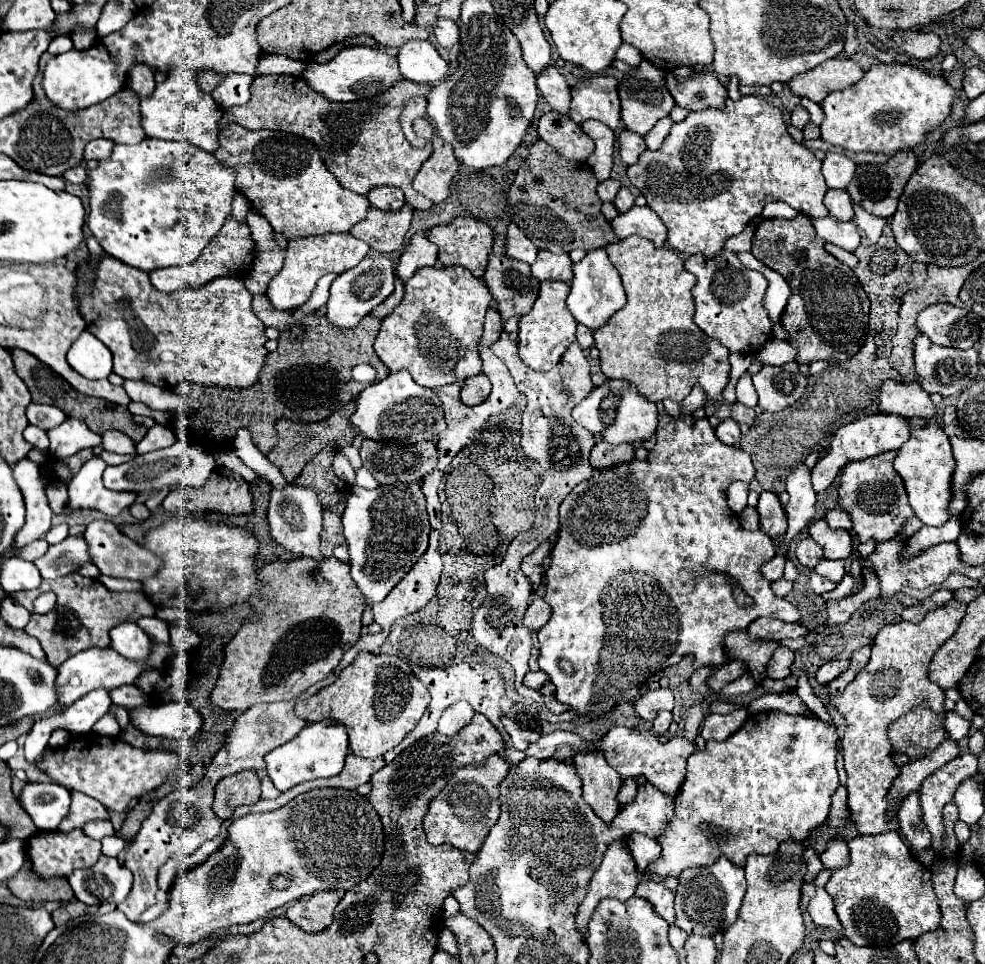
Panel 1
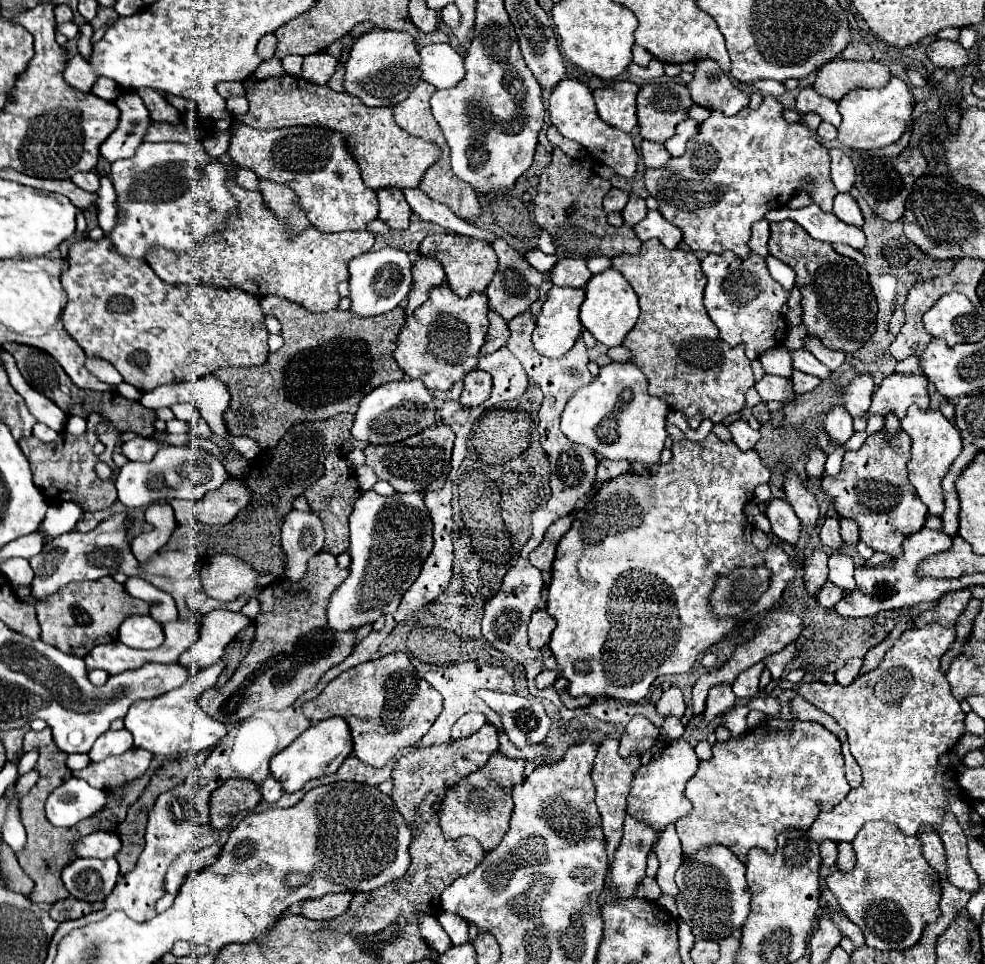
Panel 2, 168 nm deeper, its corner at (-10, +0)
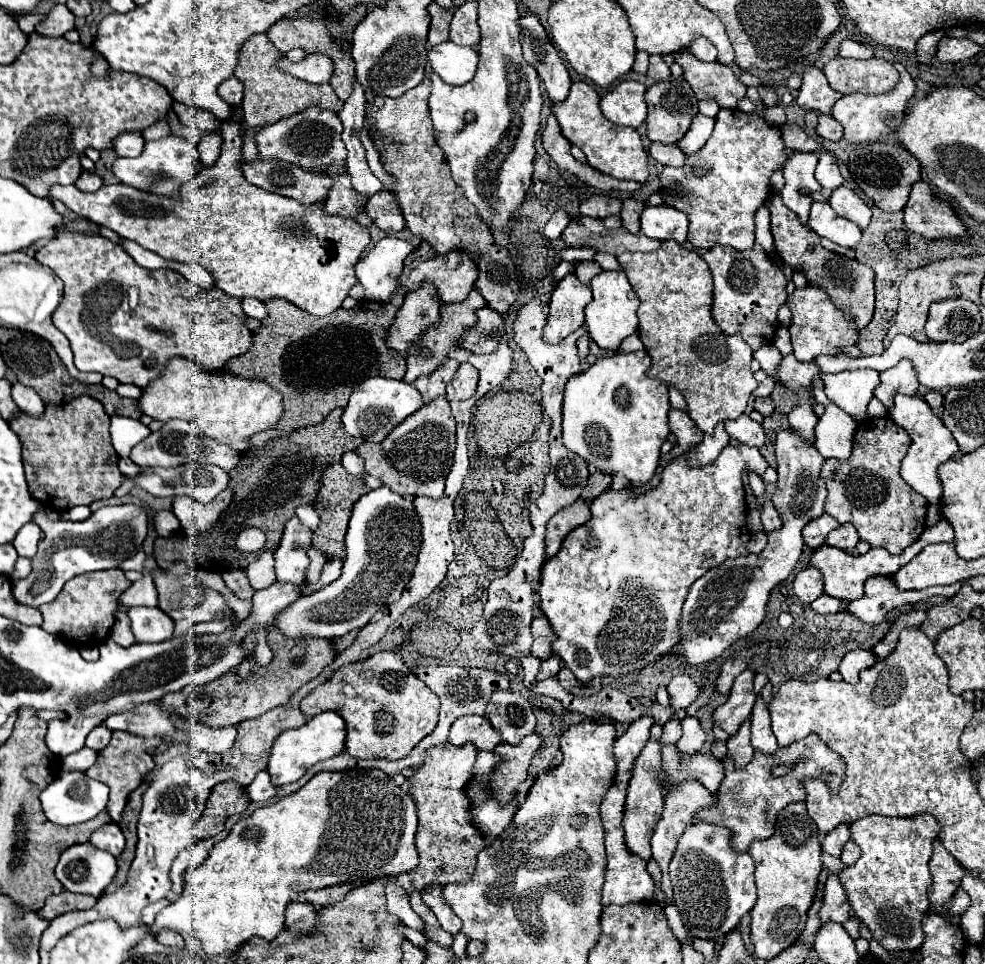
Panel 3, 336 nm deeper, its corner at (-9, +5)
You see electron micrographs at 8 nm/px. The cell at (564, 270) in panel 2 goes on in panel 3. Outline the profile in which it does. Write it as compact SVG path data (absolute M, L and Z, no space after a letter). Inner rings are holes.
M577 262L577 268L575 268L575 276L583 282L583 284L589 284L593 276L597 276L601 270L601 266L597 262Z

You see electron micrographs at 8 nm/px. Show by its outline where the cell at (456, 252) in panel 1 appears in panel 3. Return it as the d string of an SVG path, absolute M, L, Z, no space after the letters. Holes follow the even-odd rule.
M421 244L419 248L415 248L407 260L405 260L405 268L399 276L399 286L397 286L397 294L407 294L415 288L421 288L425 282L431 282L437 288L437 298L441 300L441 304L453 304L453 302L461 302L467 298L467 294L473 290L477 280L477 268L471 260L469 254L465 252L449 252L445 256L437 256L429 244Z

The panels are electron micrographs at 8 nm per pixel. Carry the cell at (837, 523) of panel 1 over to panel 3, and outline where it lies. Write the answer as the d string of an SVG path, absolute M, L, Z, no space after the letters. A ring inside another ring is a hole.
M845 524L845 526L839 526L833 532L829 532L829 536L827 536L825 542L829 546L839 548L839 550L851 552L855 548L855 544L859 542L859 536L857 536L857 530L851 524Z

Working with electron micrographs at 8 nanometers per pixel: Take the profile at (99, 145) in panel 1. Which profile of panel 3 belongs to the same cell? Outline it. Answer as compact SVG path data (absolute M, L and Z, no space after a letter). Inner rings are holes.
M129 132L129 134L121 134L115 140L115 152L117 156L139 156L143 150L145 140L141 138L139 132Z

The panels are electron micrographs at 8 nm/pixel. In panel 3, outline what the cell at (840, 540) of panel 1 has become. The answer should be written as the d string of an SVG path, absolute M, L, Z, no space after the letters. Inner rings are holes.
M823 514L823 516L815 518L813 522L809 522L809 524L803 528L803 540L805 540L805 544L807 544L811 550L815 550L815 548L819 548L819 546L825 542L827 534L829 534L831 530L835 530L837 526L839 526L839 522L837 522L835 518Z

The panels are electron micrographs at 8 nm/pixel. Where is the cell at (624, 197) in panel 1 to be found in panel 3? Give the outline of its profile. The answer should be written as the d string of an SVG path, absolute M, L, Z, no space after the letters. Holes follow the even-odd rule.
M629 198L623 202L623 210L621 210L621 220L623 220L623 226L631 232L631 234L637 234L639 232L639 218L641 218L641 212L643 212L645 204L635 200L635 198Z

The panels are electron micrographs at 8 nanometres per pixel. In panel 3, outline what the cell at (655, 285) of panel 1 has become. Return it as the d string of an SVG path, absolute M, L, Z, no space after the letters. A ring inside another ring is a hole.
M667 240L661 244L657 252L649 252L649 254L625 252L619 256L619 262L641 300L637 312L639 338L653 360L653 366L649 368L649 376L661 378L667 386L677 388L685 396L689 408L687 412L691 420L705 434L713 434L717 422L739 418L747 408L751 392L757 388L757 382L749 370L749 364L753 360L753 350L749 348L749 344L745 344L741 336L737 334L729 336L721 332L721 328L713 322L711 316L713 282L705 260L697 252L683 248L673 240Z

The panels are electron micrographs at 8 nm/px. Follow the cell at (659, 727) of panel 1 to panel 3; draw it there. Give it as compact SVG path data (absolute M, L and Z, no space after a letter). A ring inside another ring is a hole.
M677 718L669 720L665 726L663 726L663 736L661 736L661 742L663 744L677 744L681 738L681 724Z

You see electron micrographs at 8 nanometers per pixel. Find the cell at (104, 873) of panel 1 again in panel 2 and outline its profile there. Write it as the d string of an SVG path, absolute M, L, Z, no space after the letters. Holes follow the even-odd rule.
M76 859L62 871L68 893L80 901L104 901L118 881L118 861L110 859Z

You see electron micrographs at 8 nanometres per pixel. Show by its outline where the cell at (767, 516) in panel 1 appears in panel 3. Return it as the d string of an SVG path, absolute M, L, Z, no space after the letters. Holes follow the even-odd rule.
M765 502L761 508L761 524L763 524L765 532L773 532L773 530L781 528L781 518L771 502Z

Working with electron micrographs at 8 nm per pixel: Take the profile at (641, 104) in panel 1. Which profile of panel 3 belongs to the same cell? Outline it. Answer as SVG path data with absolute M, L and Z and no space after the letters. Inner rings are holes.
M671 78L667 82L657 82L653 84L647 94L645 94L649 114L647 114L647 138L651 142L661 142L661 144L677 144L689 130L693 116L699 112L697 110L697 98L691 90L691 86L683 78Z

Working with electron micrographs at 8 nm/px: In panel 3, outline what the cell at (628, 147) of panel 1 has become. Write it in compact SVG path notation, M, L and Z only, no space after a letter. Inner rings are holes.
M653 142L649 148L649 154L661 162L663 166L685 166L685 154L681 152L679 146L667 146L667 144L659 144Z

